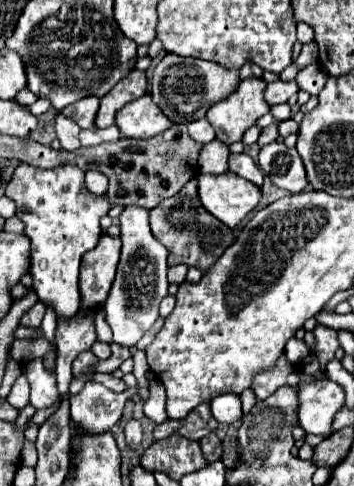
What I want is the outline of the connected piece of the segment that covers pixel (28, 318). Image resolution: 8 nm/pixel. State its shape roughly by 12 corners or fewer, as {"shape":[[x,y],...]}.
{"shape":[[39,301],[23,315],[25,327],[39,327],[45,305]]}

